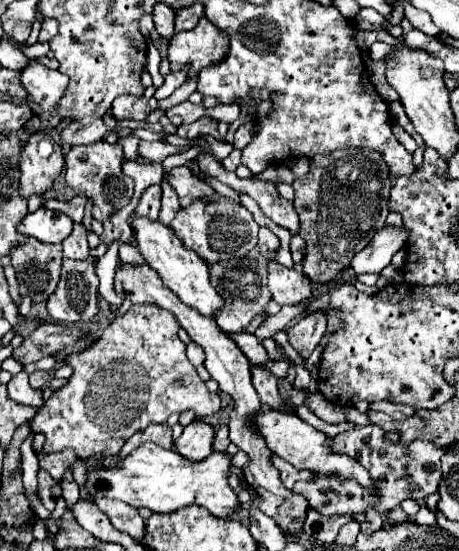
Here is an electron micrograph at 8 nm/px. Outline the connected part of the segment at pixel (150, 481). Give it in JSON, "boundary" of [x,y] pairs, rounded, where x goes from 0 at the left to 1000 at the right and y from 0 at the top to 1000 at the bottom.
{"boundary":[[[318,802],[292,817],[266,842],[235,853],[205,853],[187,864],[187,886],[200,904],[231,900],[266,907],[292,922],[327,922],[336,929],[379,929],[397,918],[427,915],[475,940],[501,940],[523,926],[514,893],[497,882],[505,828],[492,820],[462,820],[440,838],[414,838],[383,817],[357,817],[344,806]]]}

